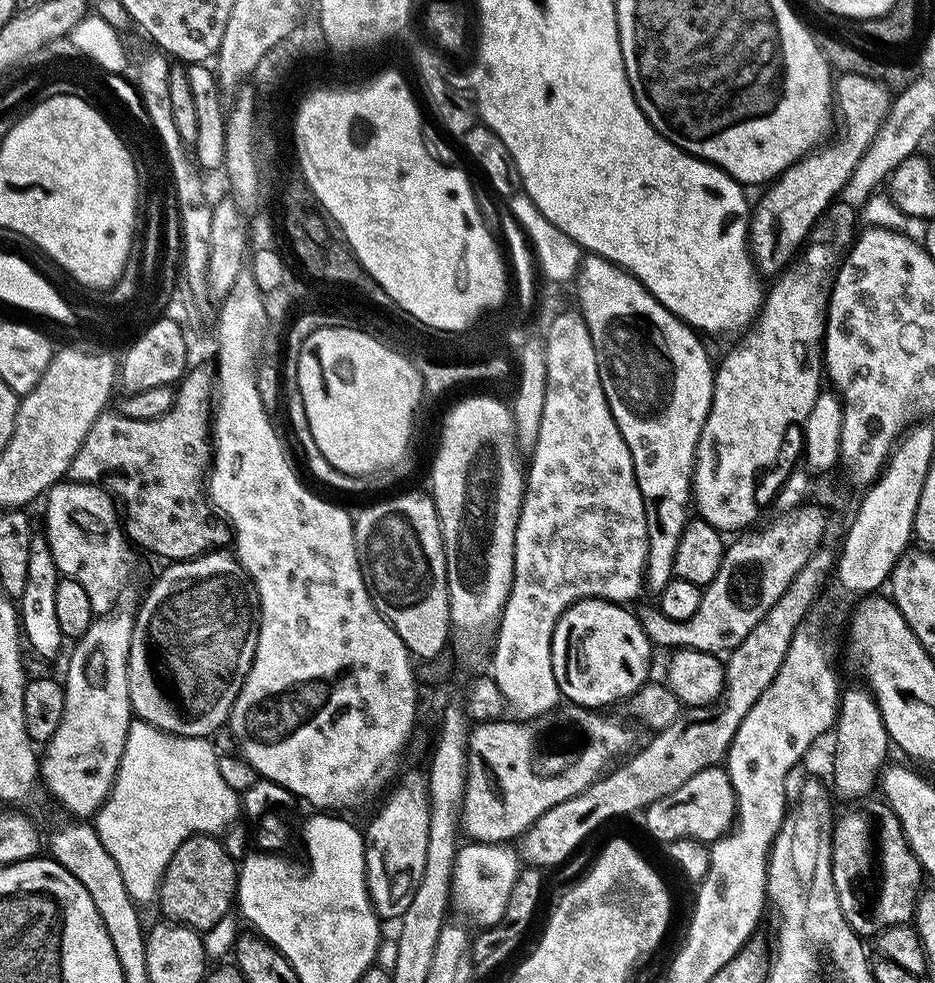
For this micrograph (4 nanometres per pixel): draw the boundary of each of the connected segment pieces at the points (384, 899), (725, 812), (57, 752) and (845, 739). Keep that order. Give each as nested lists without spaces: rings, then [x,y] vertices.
[[[412,772],[402,786],[389,796],[388,801],[381,806],[380,813],[366,827],[364,873],[368,897],[372,899],[376,915],[385,921],[399,921],[420,885],[426,866],[430,834],[428,806],[428,781],[425,773]]]
[[[723,767],[703,768],[690,782],[682,782],[674,794],[666,794],[643,809],[644,828],[659,842],[694,838],[711,842],[730,831],[736,819],[736,795]]]
[[[113,610],[97,615],[92,621],[92,625],[86,630],[86,634],[82,634],[79,640],[71,645],[72,653],[68,656],[68,673],[62,676],[64,685],[64,697],[66,698],[66,710],[62,710],[62,722],[58,726],[58,730],[54,730],[54,738],[50,738],[46,747],[42,752],[40,760],[40,774],[42,784],[52,791],[52,796],[65,808],[67,815],[72,818],[92,818],[100,811],[104,801],[108,799],[108,793],[112,791],[112,783],[116,781],[116,772],[120,768],[120,759],[124,753],[126,746],[126,738],[128,731],[134,719],[132,714],[132,703],[130,702],[130,686],[128,685],[128,659],[130,658],[130,638],[132,637],[133,613],[120,612],[121,610]]]
[[[864,686],[848,687],[841,693],[840,711],[837,713],[834,737],[834,762],[832,764],[833,789],[846,800],[856,802],[865,799],[877,787],[881,770],[887,761],[886,754],[890,749],[888,731],[882,722],[881,710],[875,696]]]

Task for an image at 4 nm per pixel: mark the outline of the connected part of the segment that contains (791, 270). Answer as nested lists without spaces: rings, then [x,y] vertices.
[[[809,243],[792,260],[790,264],[779,275],[775,277],[776,285],[771,289],[767,289],[764,303],[760,307],[760,314],[756,317],[751,328],[747,329],[744,341],[737,348],[732,348],[724,356],[724,361],[719,361],[718,367],[715,369],[714,390],[712,391],[712,405],[710,406],[710,414],[706,418],[706,422],[700,431],[698,438],[698,446],[696,447],[696,465],[692,471],[692,499],[694,508],[698,511],[699,519],[710,522],[710,526],[714,526],[721,534],[739,533],[741,530],[747,529],[749,526],[755,525],[756,520],[756,479],[760,476],[763,468],[768,468],[780,456],[780,447],[784,444],[784,435],[791,430],[792,427],[803,425],[805,418],[810,414],[810,406],[814,406],[814,402],[818,398],[818,394],[822,391],[820,384],[820,376],[822,380],[822,345],[824,342],[824,321],[828,314],[828,298],[830,295],[830,285],[834,279],[834,269],[838,264],[838,256],[836,260],[836,252],[828,244],[812,244]]]

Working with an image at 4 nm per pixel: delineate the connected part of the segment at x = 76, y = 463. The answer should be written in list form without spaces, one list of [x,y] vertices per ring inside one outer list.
[[[194,368],[179,381],[171,410],[158,418],[135,420],[126,418],[119,410],[101,412],[90,426],[81,448],[74,454],[70,469],[71,479],[75,483],[97,484],[119,501],[126,513],[122,527],[133,545],[153,548],[158,555],[165,556],[168,562],[193,560],[205,552],[223,549],[232,539],[232,530],[227,523],[196,524],[196,499],[199,496],[201,499],[205,491],[206,477],[212,462],[210,401],[214,396],[214,376],[209,369],[207,372],[204,368]]]

